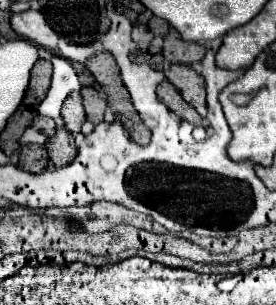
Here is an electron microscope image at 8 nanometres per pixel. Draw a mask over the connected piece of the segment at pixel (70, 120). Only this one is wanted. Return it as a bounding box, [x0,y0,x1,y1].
[61,92,94,136]

